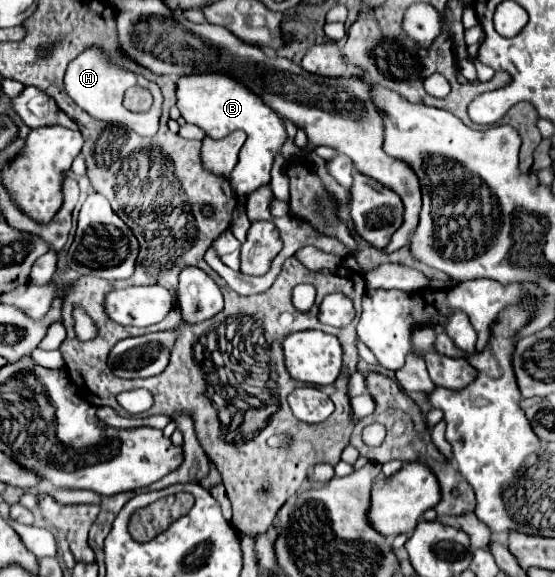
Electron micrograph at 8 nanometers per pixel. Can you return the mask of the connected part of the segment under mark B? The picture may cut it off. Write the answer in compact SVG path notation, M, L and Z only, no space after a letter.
M199 73L179 77L177 107L187 123L199 125L211 139L223 139L235 129L247 133L247 141L241 147L239 161L229 177L231 187L237 195L249 195L251 191L269 183L273 157L283 155L281 149L287 141L287 131L281 117L277 117L277 113L273 113L273 109L269 109L257 95L249 93L245 85L241 85L235 77L229 77L229 73Z

